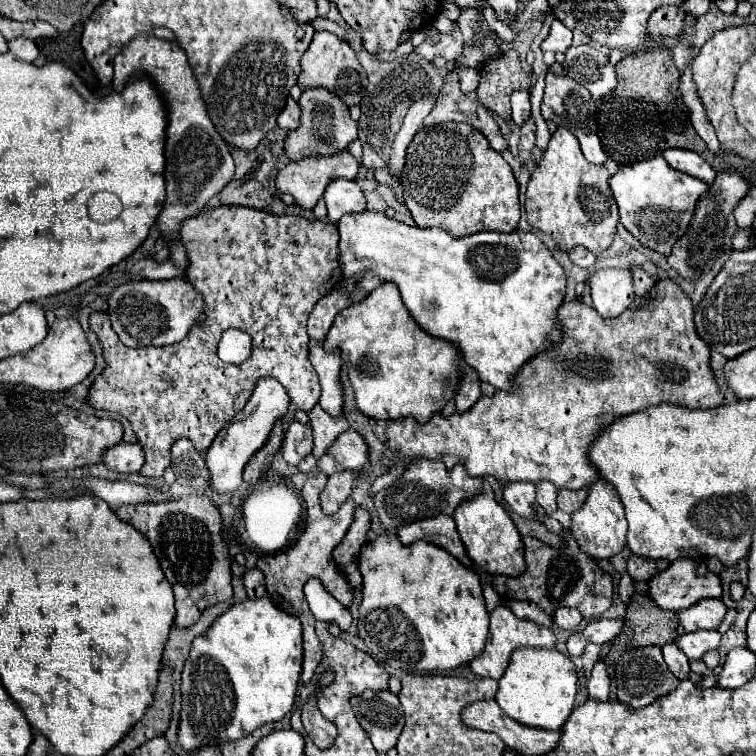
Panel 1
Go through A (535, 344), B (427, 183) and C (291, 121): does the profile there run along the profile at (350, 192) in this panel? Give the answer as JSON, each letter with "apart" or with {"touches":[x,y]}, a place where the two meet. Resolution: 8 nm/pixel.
{"A":{"touches":[351,213]},"B":"apart","C":"apart"}

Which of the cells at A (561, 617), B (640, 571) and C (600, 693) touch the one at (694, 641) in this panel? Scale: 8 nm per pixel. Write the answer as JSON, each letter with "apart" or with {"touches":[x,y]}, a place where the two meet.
{"A":"apart","B":"apart","C":"apart"}

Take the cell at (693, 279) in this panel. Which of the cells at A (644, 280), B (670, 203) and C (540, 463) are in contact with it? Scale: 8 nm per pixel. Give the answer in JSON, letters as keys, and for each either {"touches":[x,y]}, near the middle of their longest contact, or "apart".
{"A":"apart","B":{"touches":[689,221]},"C":{"touches":[688,295]}}

